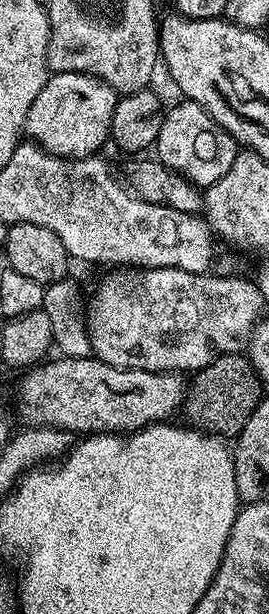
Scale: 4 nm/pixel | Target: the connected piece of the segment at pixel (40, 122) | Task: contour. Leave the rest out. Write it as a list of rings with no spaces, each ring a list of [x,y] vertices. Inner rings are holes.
[[[53,73],[46,81],[43,91],[35,95],[35,103],[31,103],[31,111],[27,111],[24,136],[30,142],[36,143],[52,157],[91,157],[98,152],[104,141],[110,140],[111,115],[115,115],[115,107],[119,95],[107,83],[86,73]]]

